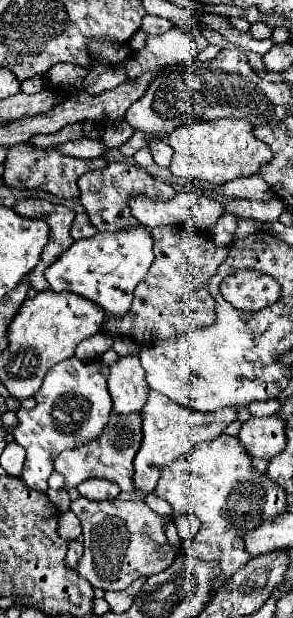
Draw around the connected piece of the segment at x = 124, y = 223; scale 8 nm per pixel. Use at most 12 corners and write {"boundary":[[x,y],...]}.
{"boundary":[[125,162],[79,178],[99,232],[143,226],[127,198],[175,198],[171,184]]}

